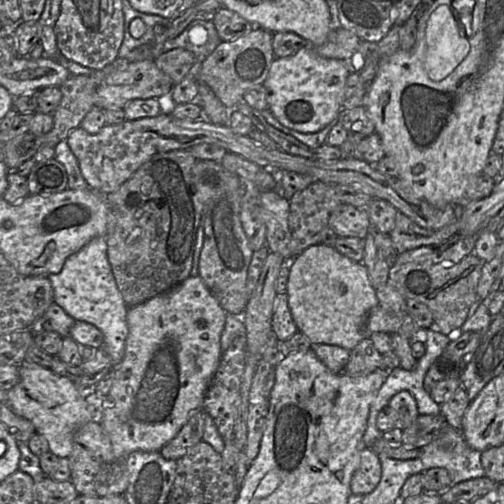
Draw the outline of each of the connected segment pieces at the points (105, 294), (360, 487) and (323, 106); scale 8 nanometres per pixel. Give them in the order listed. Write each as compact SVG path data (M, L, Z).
M103 236L94 237L80 250L70 255L61 271L47 276L54 293L54 302L76 321L96 326L104 335L103 349L110 357L113 367L123 359L128 336L128 306L118 290L107 257L107 243Z
M368 447L360 451L360 464L354 472L350 490L351 494L365 495L371 493L381 479L381 462L378 454Z
M306 45L290 56L275 57L263 83L269 109L288 128L302 133L317 132L336 119L343 108L345 83L349 73L338 60L320 56L312 45Z

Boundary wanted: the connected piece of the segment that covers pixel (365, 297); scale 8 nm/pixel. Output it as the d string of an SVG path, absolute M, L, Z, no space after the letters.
M316 244L286 263L290 272L287 284L288 305L299 332L306 335L311 344L336 345L351 351L365 338L364 324L370 310L379 305L376 289L372 286L366 266L340 254L335 248Z

